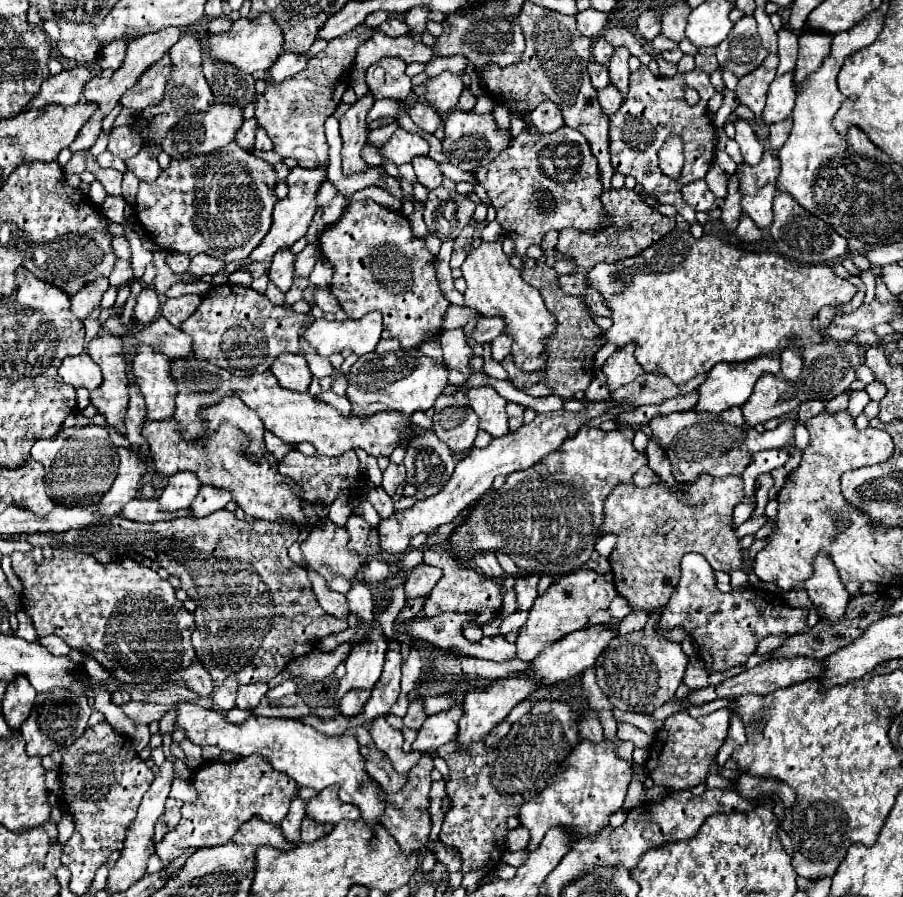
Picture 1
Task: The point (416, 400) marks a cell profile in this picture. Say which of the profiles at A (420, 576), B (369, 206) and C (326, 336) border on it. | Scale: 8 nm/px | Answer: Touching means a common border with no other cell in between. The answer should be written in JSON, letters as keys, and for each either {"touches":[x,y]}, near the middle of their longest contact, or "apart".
{"A":"apart","B":{"touches":[401,344]},"C":{"touches":[372,350]}}

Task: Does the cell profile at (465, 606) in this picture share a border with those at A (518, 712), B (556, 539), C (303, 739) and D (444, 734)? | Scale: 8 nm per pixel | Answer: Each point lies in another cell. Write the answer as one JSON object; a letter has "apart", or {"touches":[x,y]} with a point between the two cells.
{"A":"apart","B":{"touches":[454,552]},"C":"apart","D":"apart"}

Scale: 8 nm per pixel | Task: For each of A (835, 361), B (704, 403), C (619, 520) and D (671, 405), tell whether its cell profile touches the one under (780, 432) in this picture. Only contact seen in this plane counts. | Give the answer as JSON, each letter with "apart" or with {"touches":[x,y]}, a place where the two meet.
{"A":{"touches":[745,417]},"B":{"touches":[718,412]},"C":{"touches":[712,474]},"D":{"touches":[676,411]}}

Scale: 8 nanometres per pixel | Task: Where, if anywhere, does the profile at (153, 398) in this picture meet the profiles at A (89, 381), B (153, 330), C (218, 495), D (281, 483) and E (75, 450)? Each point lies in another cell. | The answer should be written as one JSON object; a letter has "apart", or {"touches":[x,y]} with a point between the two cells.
{"A":"apart","B":{"touches":[159,349]},"C":"apart","D":{"touches":[158,420]},"E":"apart"}

